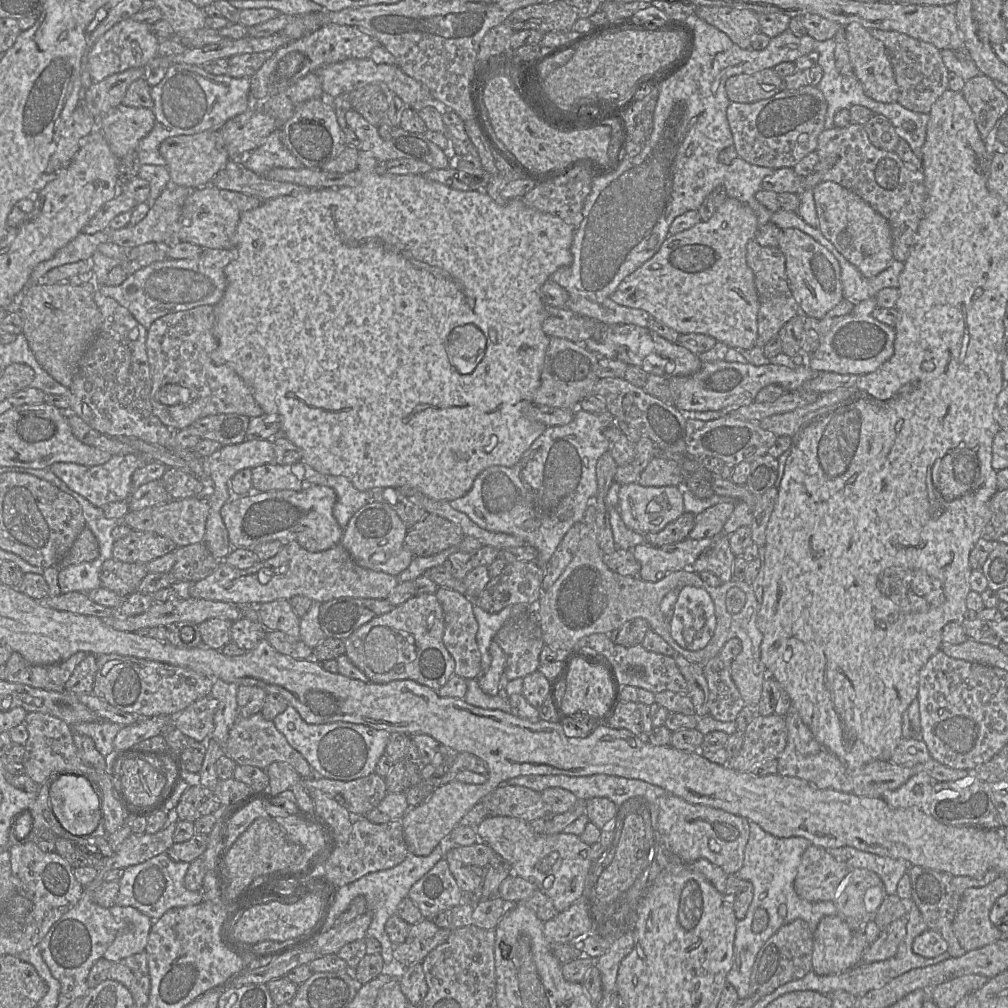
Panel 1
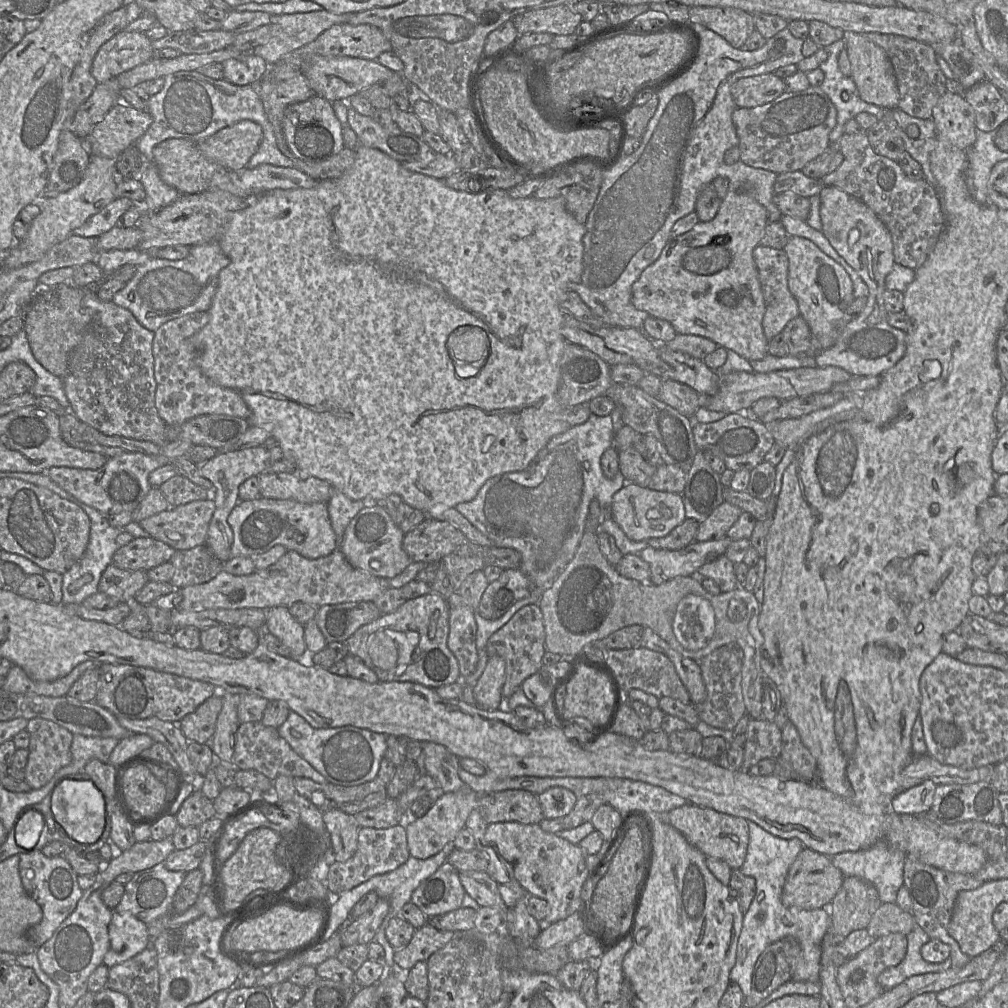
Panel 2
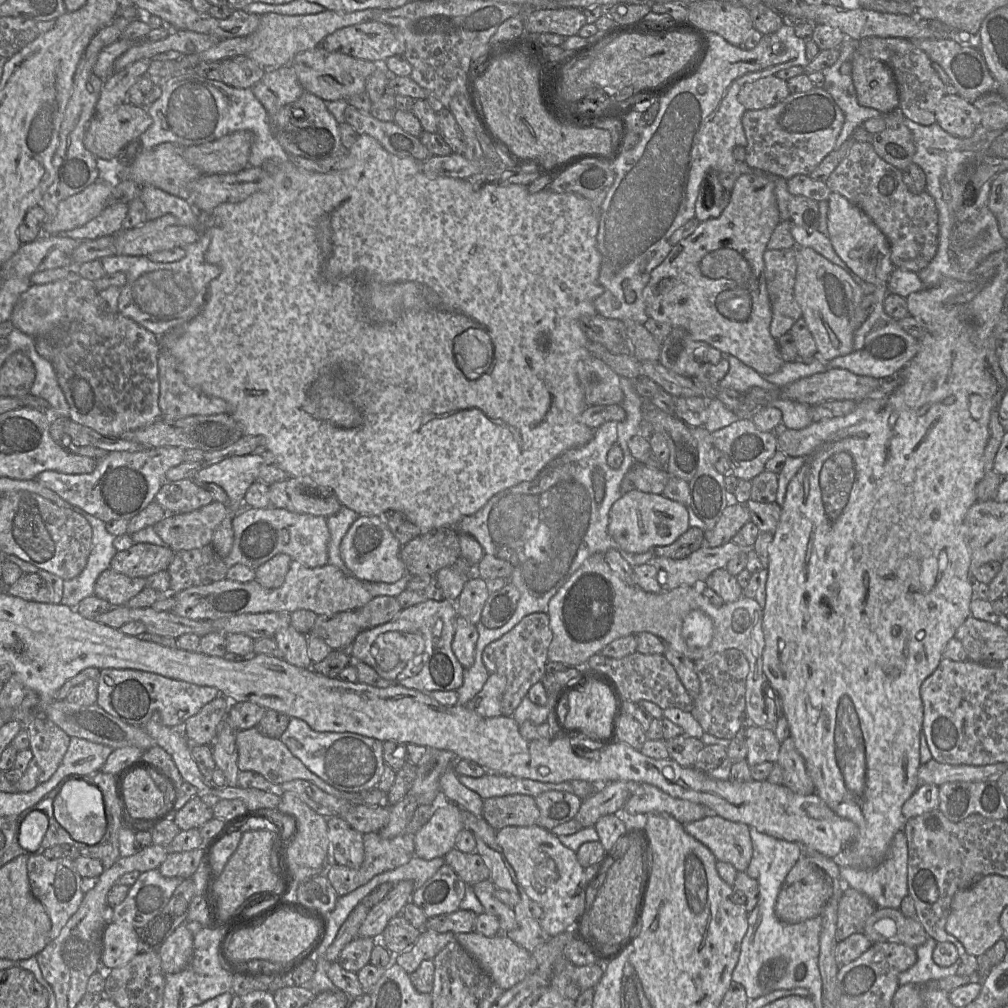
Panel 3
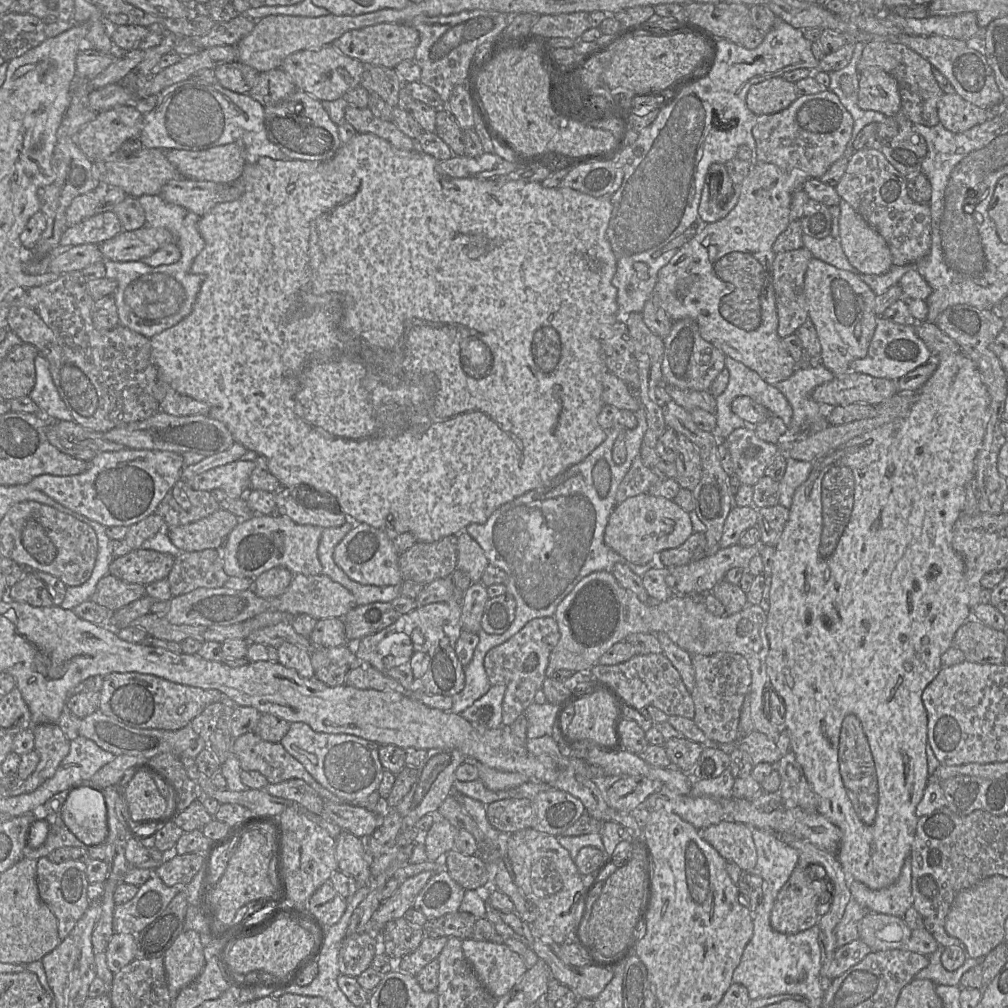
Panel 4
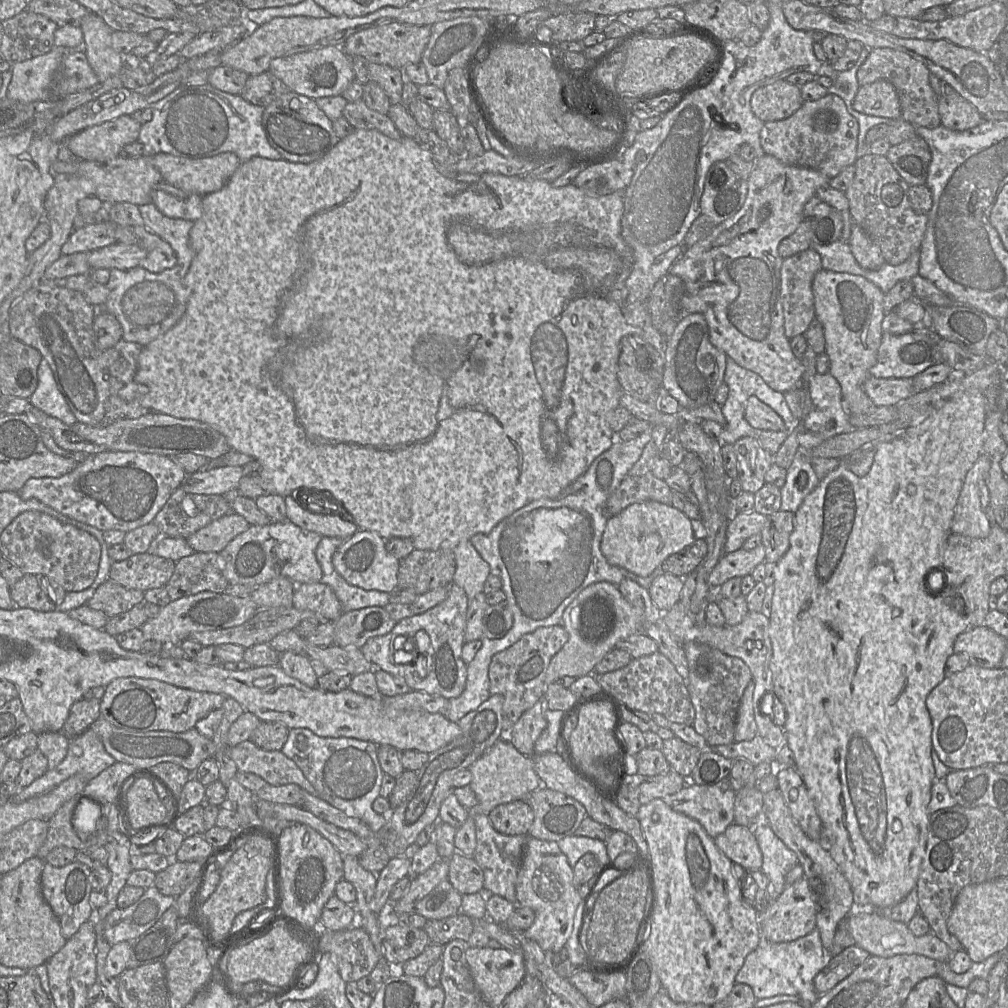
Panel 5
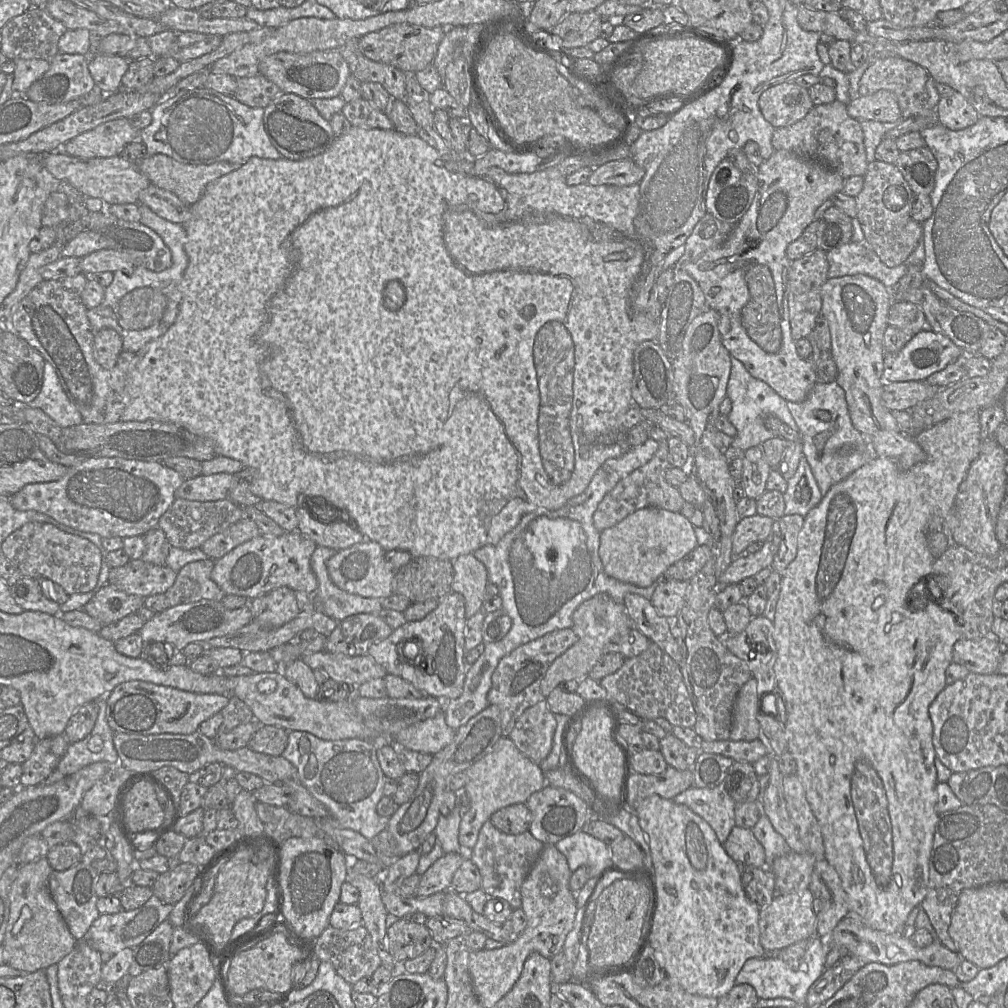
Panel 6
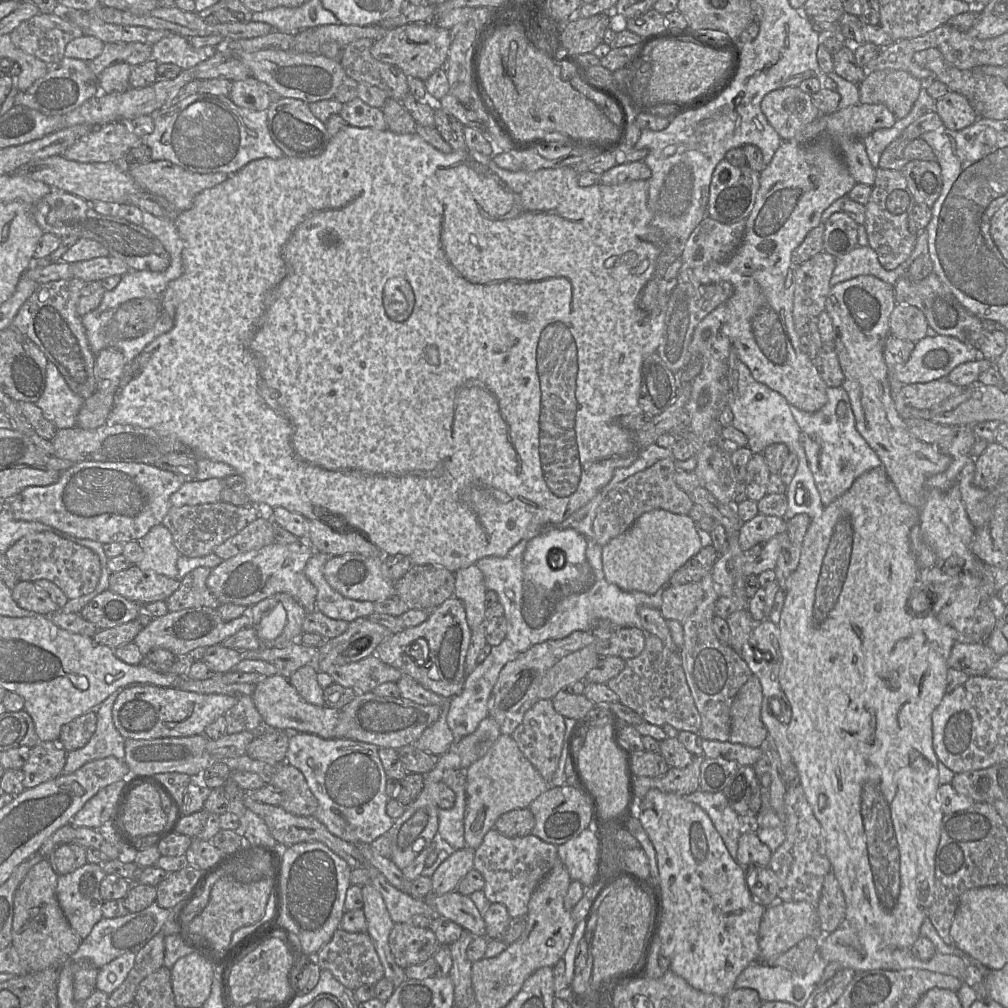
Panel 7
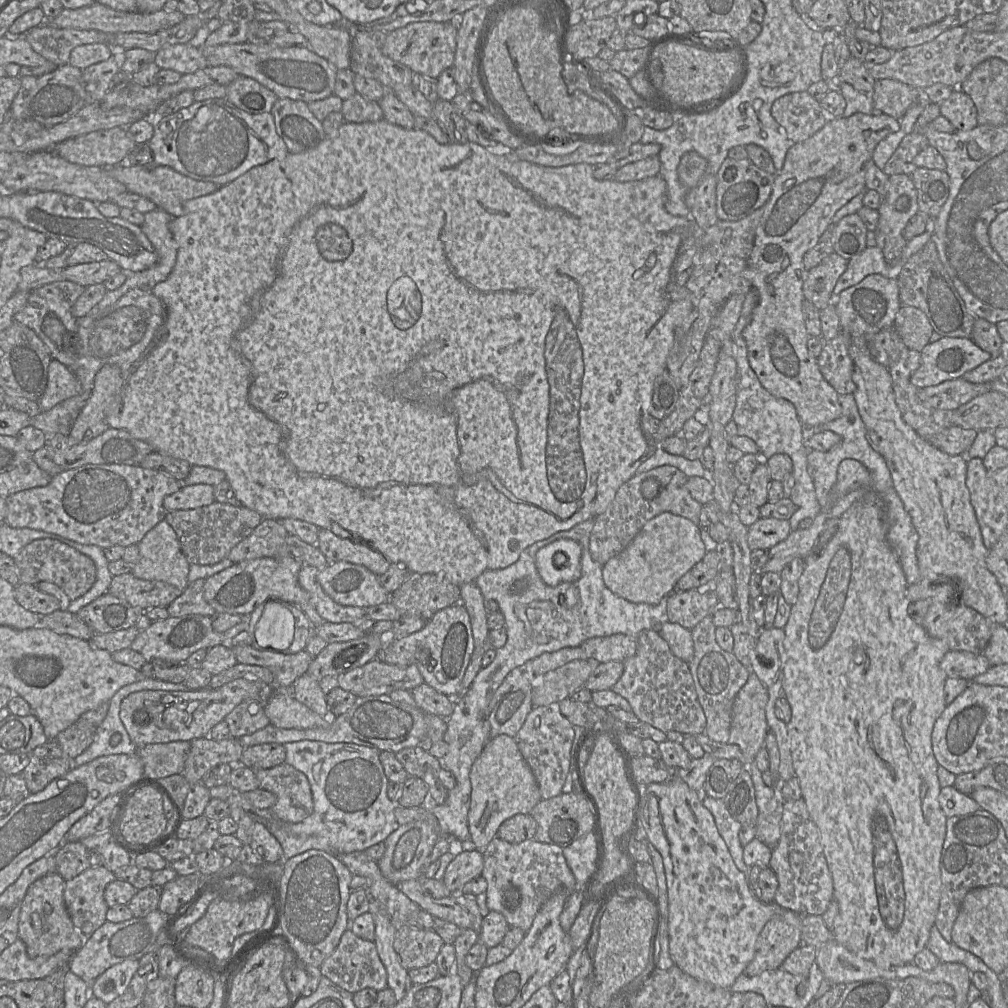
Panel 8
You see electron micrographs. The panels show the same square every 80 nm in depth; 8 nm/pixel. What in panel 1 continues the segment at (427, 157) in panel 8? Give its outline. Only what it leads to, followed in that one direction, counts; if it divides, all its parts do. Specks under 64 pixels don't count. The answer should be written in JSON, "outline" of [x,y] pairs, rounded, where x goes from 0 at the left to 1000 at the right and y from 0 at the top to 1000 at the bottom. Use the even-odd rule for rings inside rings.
{"outline":[[[357,150],[354,169],[359,173],[358,181],[351,186],[317,187],[304,190],[289,191],[275,196],[261,199],[250,208],[240,211],[233,232],[234,256],[223,267],[224,287],[218,300],[212,304],[212,333],[216,343],[209,351],[209,356],[214,362],[228,363],[239,376],[248,384],[251,393],[263,411],[274,412],[279,420],[279,431],[299,445],[300,457],[322,472],[341,472],[350,482],[357,487],[366,487],[373,483],[398,483],[405,481],[412,483],[432,496],[444,498],[462,491],[468,484],[472,473],[486,462],[512,461],[528,439],[539,431],[543,423],[532,418],[524,412],[524,405],[530,401],[530,392],[537,381],[537,369],[541,359],[542,348],[546,340],[544,333],[538,326],[542,314],[541,301],[536,293],[538,283],[547,276],[547,273],[557,265],[566,263],[568,254],[566,243],[569,237],[570,226],[557,216],[524,205],[518,197],[504,198],[502,203],[493,202],[481,189],[457,189],[448,188],[436,181],[428,180],[418,173],[390,174],[377,173],[374,166],[377,161],[368,155],[367,151]],[[477,347],[480,348],[478,357],[467,370],[455,370],[448,361],[448,352],[460,355],[473,354]]]}

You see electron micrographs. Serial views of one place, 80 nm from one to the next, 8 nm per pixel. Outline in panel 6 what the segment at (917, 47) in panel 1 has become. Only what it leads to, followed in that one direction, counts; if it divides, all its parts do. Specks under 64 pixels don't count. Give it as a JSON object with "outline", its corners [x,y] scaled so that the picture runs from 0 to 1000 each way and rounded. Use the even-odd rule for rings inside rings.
{"outline":[[[881,56],[870,59],[860,67],[852,81],[851,92],[853,96],[856,96],[872,89],[881,89],[888,94],[896,118],[924,118],[926,124],[928,124],[932,123],[930,121],[929,109],[922,109],[919,106],[918,84],[921,77],[920,70],[913,64],[892,56]]]}

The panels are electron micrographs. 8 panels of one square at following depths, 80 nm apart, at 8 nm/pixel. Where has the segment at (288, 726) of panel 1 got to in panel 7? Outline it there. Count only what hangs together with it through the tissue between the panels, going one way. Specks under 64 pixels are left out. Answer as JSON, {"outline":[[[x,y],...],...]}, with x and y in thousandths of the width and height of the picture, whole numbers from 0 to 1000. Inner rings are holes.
{"outline":[[[295,726],[288,730],[284,756],[302,769],[306,781],[315,794],[312,810],[332,829],[353,837],[368,837],[385,826],[391,813],[383,806],[384,769],[376,751],[376,741],[349,733],[321,733]]]}

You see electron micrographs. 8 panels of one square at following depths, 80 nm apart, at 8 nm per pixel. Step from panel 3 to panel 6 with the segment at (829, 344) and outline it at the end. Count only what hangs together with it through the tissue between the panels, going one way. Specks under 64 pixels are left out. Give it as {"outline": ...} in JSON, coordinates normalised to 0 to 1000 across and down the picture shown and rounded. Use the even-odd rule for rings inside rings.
{"outline":[[[855,272],[821,276],[814,287],[816,313],[822,321],[824,331],[824,350],[829,359],[831,372],[828,379],[838,389],[838,396],[846,424],[857,432],[872,453],[886,456],[889,461],[900,466],[915,458],[918,454],[914,442],[903,433],[896,431],[884,408],[876,402],[875,390],[878,380],[875,375],[877,367],[876,335],[881,323],[881,309],[886,301],[884,288],[873,279]]]}

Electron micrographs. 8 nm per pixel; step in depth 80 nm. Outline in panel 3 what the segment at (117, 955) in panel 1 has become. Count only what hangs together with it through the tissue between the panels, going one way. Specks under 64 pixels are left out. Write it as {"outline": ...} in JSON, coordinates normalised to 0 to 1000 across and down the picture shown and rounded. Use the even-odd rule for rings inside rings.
{"outline":[[[107,915],[102,925],[101,961],[122,959],[137,945],[135,921]]]}

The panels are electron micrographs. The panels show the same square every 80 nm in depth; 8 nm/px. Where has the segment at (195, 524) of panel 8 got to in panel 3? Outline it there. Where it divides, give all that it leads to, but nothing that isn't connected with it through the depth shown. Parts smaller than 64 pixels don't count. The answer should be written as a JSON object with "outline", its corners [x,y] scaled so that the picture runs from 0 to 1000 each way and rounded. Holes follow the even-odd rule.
{"outline":[[[192,475],[165,478],[154,497],[166,510],[182,510],[195,506],[212,497],[211,492]]]}

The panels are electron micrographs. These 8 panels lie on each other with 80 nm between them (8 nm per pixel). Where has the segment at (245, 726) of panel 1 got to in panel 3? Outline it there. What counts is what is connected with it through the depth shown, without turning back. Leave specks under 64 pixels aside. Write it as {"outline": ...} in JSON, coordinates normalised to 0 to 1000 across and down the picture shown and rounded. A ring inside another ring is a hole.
{"outline":[[[255,721],[236,725],[234,731],[236,745],[236,762],[238,765],[254,765],[262,770],[271,780],[278,780],[280,777],[292,773],[301,773],[310,776],[319,785],[341,793],[349,799],[361,799],[359,789],[355,786],[342,786],[326,779],[314,769],[310,767],[295,751],[293,751],[279,733],[268,732],[261,729]]]}

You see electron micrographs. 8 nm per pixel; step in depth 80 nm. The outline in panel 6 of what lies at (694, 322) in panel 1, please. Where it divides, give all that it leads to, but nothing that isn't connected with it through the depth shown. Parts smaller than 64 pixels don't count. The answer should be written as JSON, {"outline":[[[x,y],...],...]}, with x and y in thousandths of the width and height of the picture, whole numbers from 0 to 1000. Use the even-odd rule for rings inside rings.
{"outline":[[[769,149],[749,167],[749,174],[751,190],[739,213],[716,243],[681,263],[681,269],[694,283],[703,306],[714,312],[713,328],[724,351],[735,358],[746,373],[761,380],[780,398],[797,399],[813,377],[810,364],[793,353],[786,333],[782,308],[782,272],[786,259],[781,256],[780,247],[806,221],[810,208],[834,190],[838,178],[812,160],[780,149]]]}

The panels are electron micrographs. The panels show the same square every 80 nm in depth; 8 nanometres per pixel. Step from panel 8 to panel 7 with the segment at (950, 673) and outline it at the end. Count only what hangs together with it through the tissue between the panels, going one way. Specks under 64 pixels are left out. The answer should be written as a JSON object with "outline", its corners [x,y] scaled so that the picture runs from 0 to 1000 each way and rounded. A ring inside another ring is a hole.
{"outline":[[[948,637],[940,654],[940,662],[953,665],[961,671],[977,670],[990,653],[990,650],[978,637]]]}

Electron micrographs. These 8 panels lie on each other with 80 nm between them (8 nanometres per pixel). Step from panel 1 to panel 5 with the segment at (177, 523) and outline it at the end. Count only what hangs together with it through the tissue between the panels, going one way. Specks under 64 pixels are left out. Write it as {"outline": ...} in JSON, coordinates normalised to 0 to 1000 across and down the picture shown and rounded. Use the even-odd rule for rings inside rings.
{"outline":[[[229,508],[197,525],[185,538],[193,548],[218,549],[230,535],[248,522],[242,513]]]}

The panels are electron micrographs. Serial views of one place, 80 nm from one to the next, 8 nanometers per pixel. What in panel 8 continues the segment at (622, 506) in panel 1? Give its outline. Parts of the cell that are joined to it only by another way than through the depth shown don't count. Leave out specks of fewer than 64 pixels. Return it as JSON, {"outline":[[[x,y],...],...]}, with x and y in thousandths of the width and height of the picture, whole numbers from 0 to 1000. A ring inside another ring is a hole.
{"outline":[[[665,508],[645,515],[613,551],[597,563],[600,581],[612,591],[628,598],[653,599],[670,585],[673,575],[700,550],[694,522]]]}

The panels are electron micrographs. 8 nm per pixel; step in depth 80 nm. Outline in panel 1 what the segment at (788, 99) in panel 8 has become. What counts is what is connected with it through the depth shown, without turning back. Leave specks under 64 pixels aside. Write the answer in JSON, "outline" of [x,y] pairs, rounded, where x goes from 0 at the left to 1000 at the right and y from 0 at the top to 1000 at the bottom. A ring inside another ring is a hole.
{"outline":[[[767,67],[745,73],[731,73],[723,76],[719,89],[725,101],[747,102],[762,98],[774,89],[775,77]]]}

